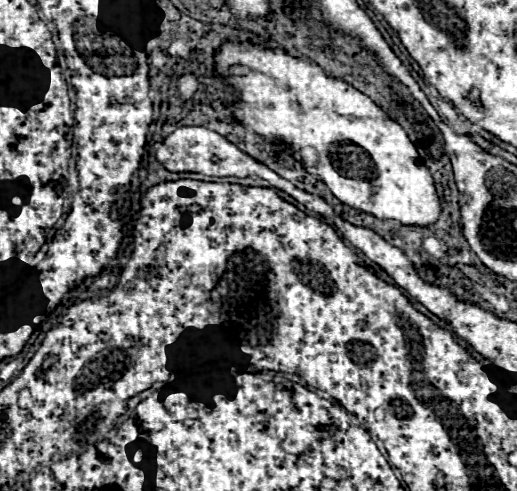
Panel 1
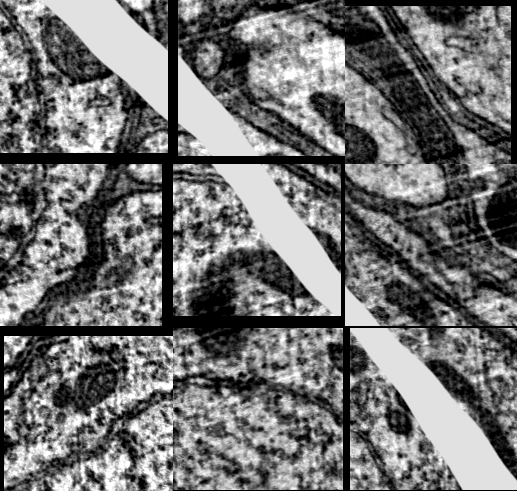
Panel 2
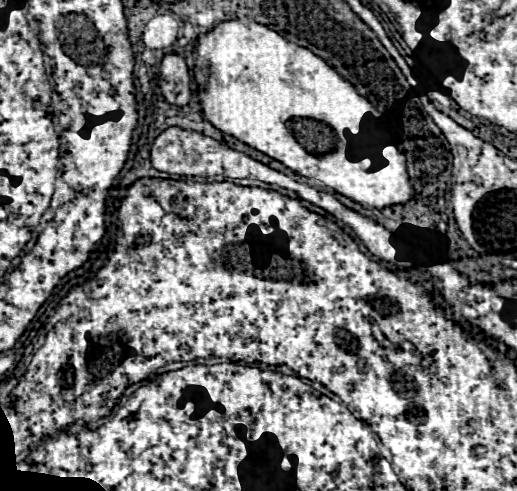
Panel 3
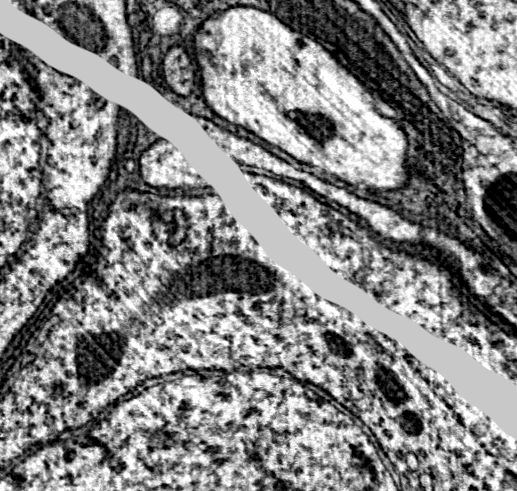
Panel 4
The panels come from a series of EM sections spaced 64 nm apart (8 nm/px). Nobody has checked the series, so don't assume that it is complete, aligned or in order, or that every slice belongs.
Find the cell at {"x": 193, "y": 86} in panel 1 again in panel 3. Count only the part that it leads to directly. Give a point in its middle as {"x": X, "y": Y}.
{"x": 175, "y": 83}

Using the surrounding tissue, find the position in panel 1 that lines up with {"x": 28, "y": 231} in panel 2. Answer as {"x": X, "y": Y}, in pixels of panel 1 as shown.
{"x": 55, "y": 219}

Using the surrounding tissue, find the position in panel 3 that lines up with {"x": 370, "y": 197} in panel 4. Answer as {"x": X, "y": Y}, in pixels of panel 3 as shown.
{"x": 362, "y": 207}

